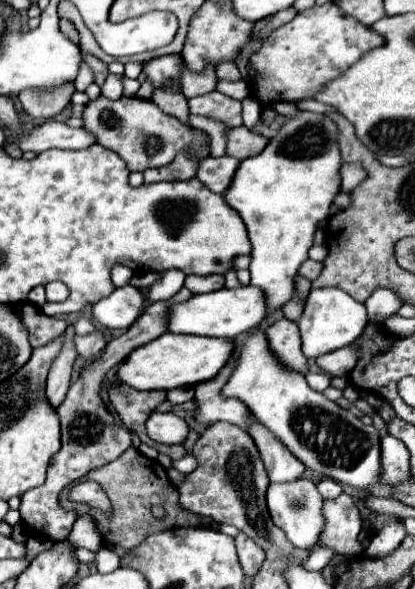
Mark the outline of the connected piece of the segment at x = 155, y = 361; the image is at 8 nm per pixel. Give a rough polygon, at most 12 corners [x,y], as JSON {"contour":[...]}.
{"contour":[[161,334],[133,350],[117,382],[173,390],[211,380],[231,340]]}

